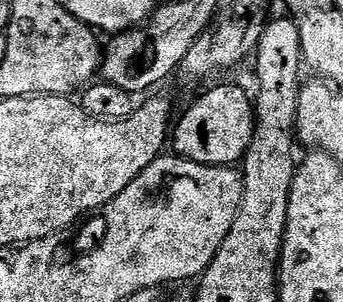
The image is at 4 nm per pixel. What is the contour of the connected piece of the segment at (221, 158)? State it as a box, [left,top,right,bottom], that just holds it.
[171,87,255,167]

